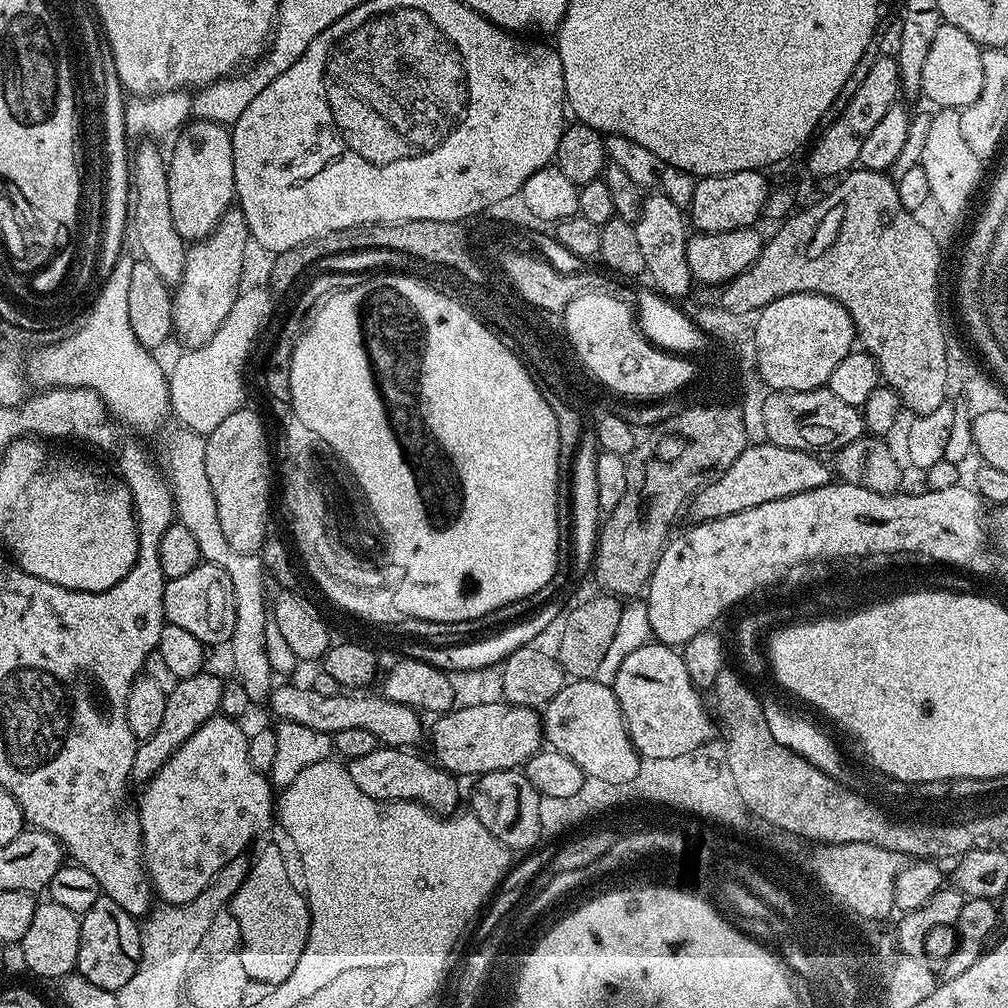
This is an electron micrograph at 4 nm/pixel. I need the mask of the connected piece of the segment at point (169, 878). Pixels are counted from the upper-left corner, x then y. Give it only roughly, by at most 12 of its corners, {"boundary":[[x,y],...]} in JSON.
{"boundary":[[211,716],[143,785],[165,904],[198,898],[273,823],[249,733]]}

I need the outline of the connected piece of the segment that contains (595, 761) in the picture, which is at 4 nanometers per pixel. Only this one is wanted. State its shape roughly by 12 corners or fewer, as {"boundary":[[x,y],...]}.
{"boundary":[[569,679],[542,709],[542,736],[607,782],[642,757],[616,691]]}

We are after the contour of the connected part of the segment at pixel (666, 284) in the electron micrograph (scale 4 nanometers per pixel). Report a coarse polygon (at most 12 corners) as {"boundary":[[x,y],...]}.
{"boundary":[[648,194],[634,227],[646,276],[672,302],[694,288],[685,213]]}

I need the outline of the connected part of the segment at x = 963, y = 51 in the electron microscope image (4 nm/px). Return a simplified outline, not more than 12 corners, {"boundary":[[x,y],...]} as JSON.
{"boundary":[[941,23],[920,91],[937,109],[970,107],[982,48]]}

